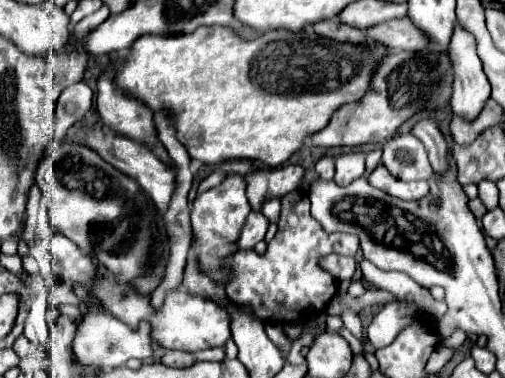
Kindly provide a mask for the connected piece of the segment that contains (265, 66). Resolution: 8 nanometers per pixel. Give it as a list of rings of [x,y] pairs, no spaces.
[[[212,25],[212,27],[200,27],[200,29],[196,29],[194,33],[188,33],[188,35],[146,35],[146,37],[136,39],[134,45],[132,45],[132,53],[124,57],[122,65],[116,71],[116,83],[124,91],[128,91],[130,95],[144,101],[154,111],[170,109],[176,115],[178,139],[188,147],[192,159],[198,159],[198,161],[202,161],[206,165],[222,163],[222,161],[228,161],[228,159],[250,159],[250,161],[260,161],[260,163],[264,163],[268,167],[278,167],[278,165],[286,163],[288,157],[292,153],[296,153],[306,143],[308,137],[312,137],[314,133],[324,129],[336,109],[340,109],[342,105],[360,101],[366,95],[380,61],[388,53],[390,53],[390,49],[386,45],[376,43],[372,39],[366,39],[366,43],[338,43],[334,39],[316,35],[314,31],[292,33],[292,31],[286,31],[286,29],[272,29],[272,31],[266,31],[262,37],[258,37],[254,41],[248,41],[248,39],[238,37],[234,33],[234,29],[230,29],[230,27]]]

